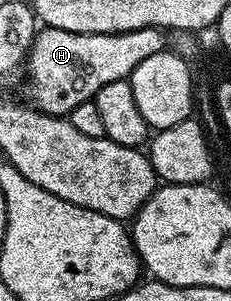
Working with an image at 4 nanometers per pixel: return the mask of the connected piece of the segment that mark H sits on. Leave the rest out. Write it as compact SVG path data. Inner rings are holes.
M42 26L33 38L33 48L27 60L29 87L33 90L32 106L47 115L69 116L75 105L93 100L103 85L128 79L139 61L147 61L147 57L155 57L155 53L166 50L165 38L166 32L159 27L112 35L71 33L67 29Z

